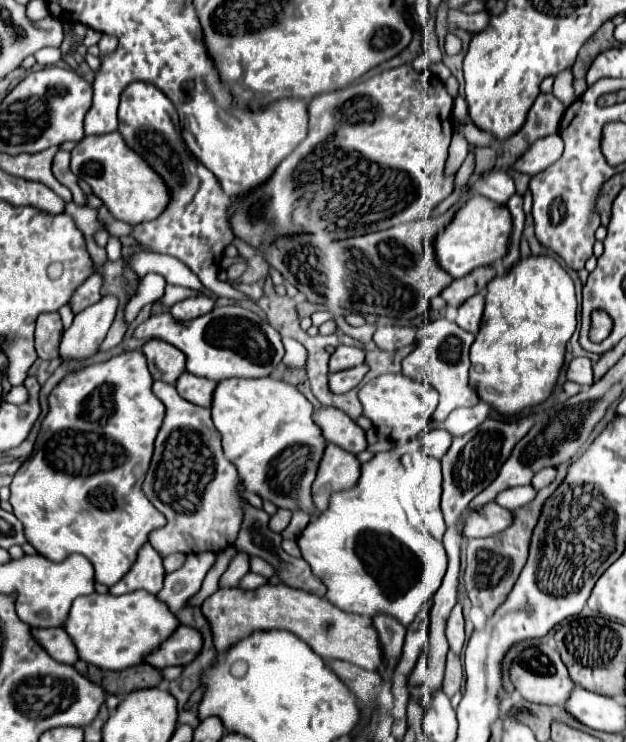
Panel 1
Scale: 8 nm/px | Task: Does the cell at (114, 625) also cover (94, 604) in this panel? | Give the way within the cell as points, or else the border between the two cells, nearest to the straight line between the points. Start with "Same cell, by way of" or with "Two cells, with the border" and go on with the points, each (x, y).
Same cell, by way of (105, 615)

